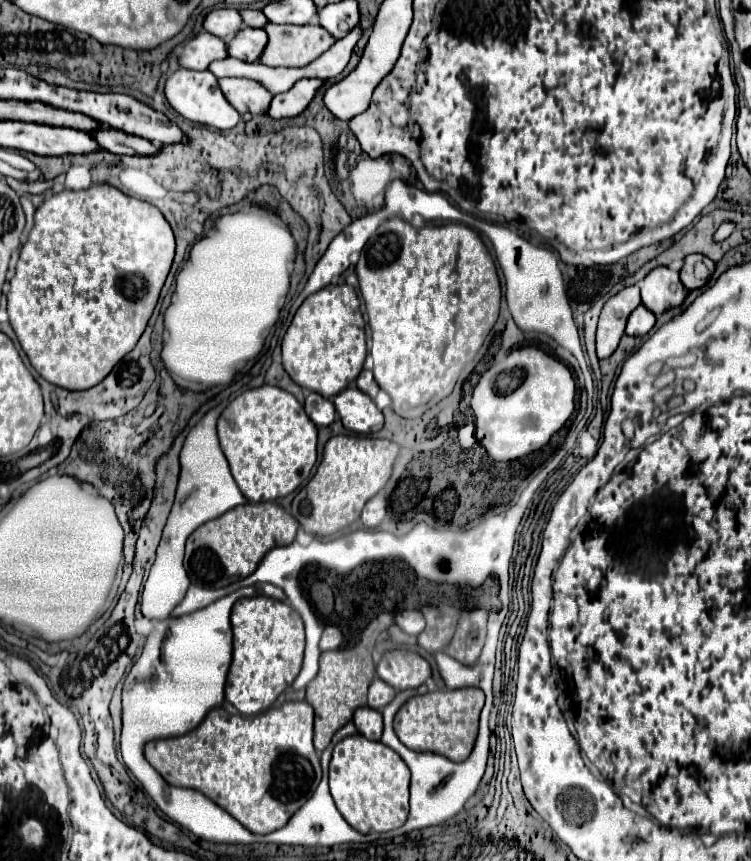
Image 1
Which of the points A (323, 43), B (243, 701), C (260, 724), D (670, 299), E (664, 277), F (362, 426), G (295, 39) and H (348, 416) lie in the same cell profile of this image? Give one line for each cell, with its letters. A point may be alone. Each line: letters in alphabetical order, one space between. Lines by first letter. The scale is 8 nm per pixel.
A G
B
C
D E
F H

